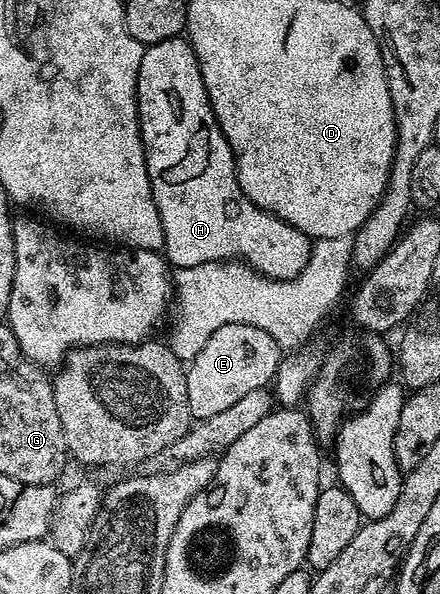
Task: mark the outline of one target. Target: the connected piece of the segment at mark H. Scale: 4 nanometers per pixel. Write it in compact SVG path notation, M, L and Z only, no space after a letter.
M184 36L163 39L163 43L146 48L143 63L139 63L137 118L147 159L147 175L151 179L155 207L163 223L164 252L170 266L186 269L212 261L240 259L262 277L272 277L275 281L291 281L301 274L309 262L311 238L263 211L251 203L247 195L243 195L237 182L233 152L213 114L195 51Z

